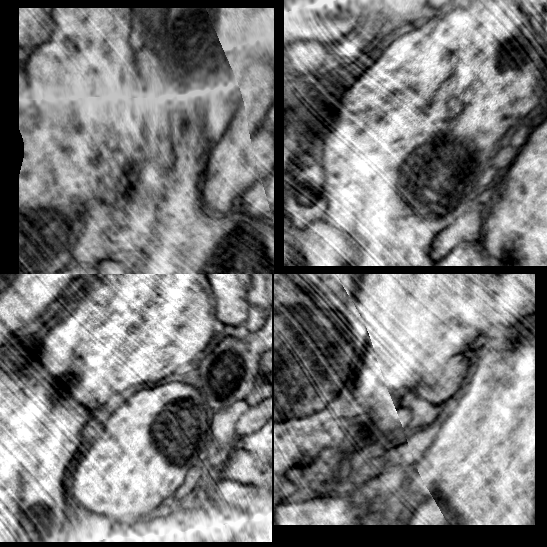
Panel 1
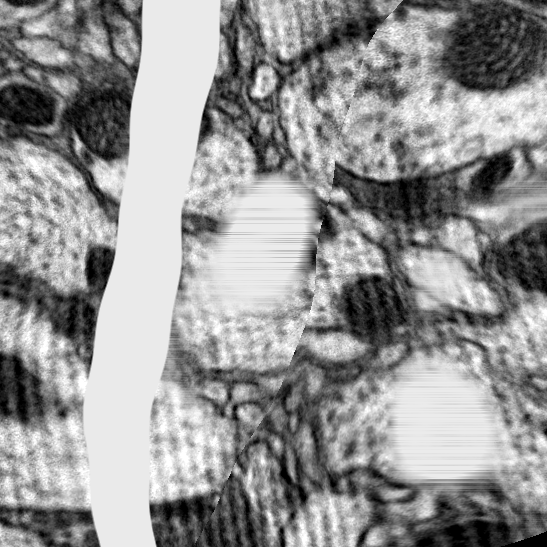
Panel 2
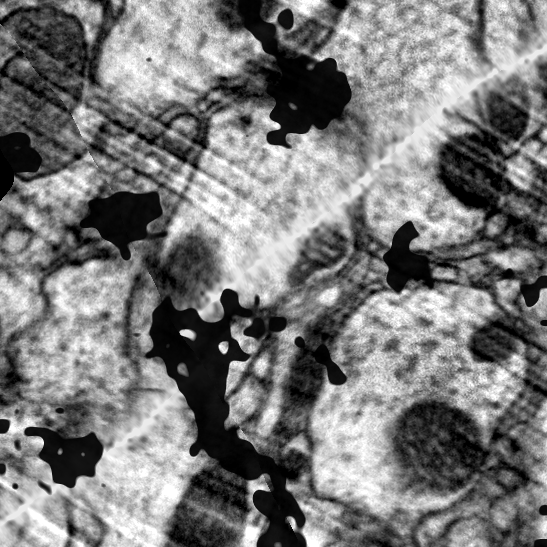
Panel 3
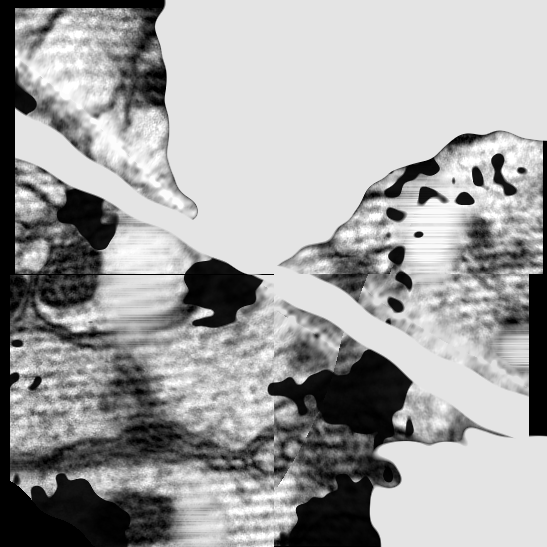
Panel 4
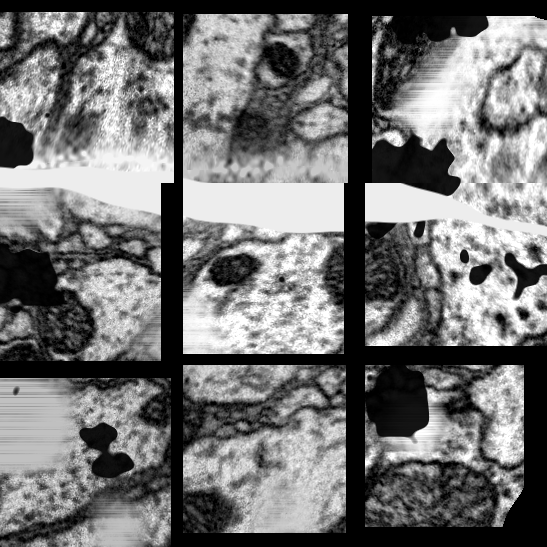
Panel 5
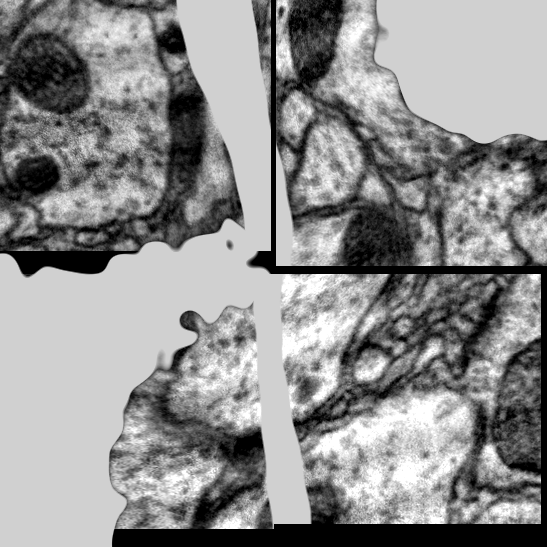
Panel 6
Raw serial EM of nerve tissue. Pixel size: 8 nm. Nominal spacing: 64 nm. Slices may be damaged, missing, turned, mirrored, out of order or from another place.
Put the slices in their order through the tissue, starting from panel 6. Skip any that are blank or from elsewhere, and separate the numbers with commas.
6, 3, 4, 1, 5, 2

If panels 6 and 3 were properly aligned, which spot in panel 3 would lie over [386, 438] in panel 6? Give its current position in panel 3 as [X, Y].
[172, 62]

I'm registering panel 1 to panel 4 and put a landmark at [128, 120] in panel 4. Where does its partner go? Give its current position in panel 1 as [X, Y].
[521, 10]

